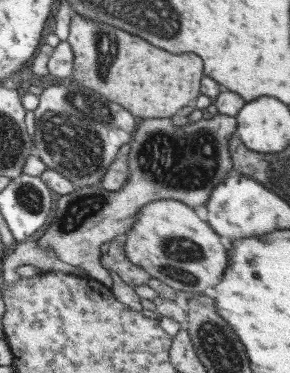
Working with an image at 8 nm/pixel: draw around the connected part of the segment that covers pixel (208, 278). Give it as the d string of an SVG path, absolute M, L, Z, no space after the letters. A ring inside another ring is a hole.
M171 199L145 204L136 212L135 223L124 232L123 249L126 259L172 290L202 294L208 293L223 276L227 268L227 250L222 247L215 230L206 221L200 220L192 209L183 202Z

